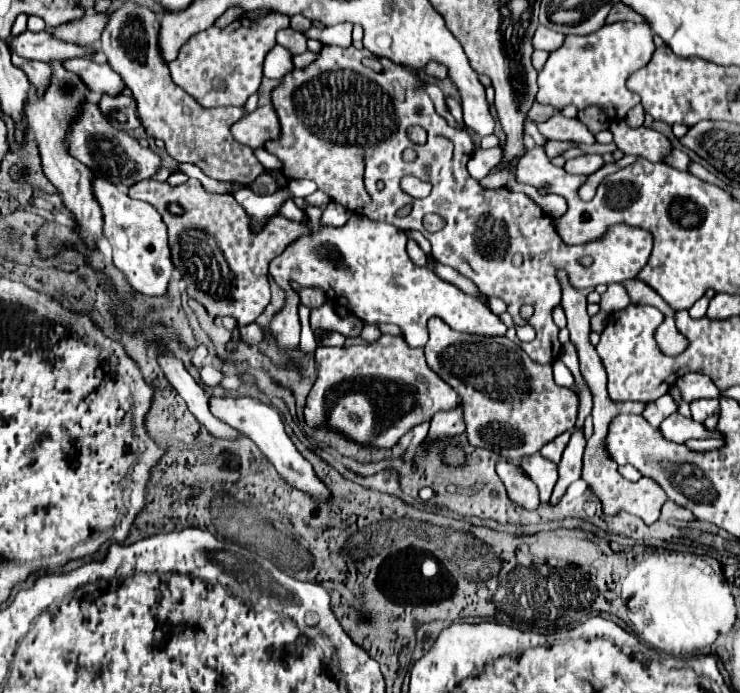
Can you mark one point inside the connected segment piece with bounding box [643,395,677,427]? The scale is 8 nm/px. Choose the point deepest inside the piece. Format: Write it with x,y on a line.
657,411

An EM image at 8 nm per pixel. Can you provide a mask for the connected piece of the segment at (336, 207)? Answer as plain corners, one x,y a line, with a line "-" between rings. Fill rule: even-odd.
331,201
323,210
322,213
322,224
332,227
343,227
349,219
351,219
353,213
349,213
345,207
341,207
340,204

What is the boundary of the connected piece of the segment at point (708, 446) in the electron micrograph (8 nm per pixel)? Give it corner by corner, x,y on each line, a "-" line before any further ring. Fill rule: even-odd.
691,439
691,441
687,441
687,447
695,449
695,451
711,451
711,449
717,449
721,445
723,445
723,441
719,441
719,439
701,439
701,441

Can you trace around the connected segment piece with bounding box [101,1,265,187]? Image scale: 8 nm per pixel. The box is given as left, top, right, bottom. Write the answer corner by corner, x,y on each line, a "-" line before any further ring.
139,3
113,5
109,23
101,35
101,51
107,55
109,65
123,77
125,85
137,99
143,127
153,139
165,143
167,153
179,163
193,163
217,181
239,183
249,187
265,167
257,161
253,149
237,143
231,135
231,125
245,117
245,107
217,107
203,109
183,89
177,89
169,77
169,67
159,49
159,21
155,13

